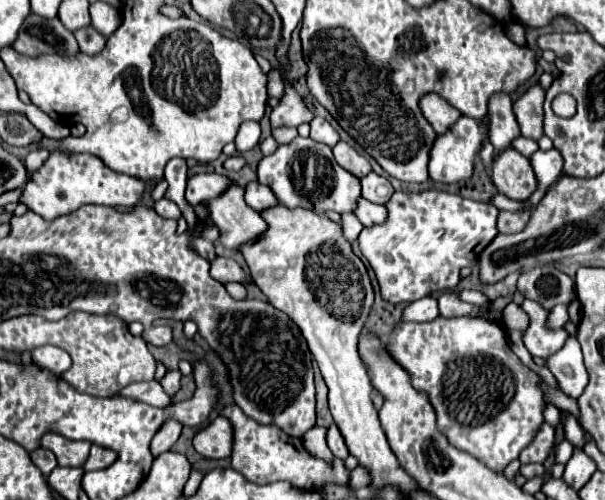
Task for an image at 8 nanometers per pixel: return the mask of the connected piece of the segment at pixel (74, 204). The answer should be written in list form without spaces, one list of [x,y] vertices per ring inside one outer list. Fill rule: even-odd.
[[[51,153],[45,165],[29,177],[21,201],[43,219],[55,219],[57,215],[67,215],[85,203],[135,205],[143,191],[145,185],[141,179],[109,171],[109,167],[105,167],[105,163],[101,163],[95,155]]]

